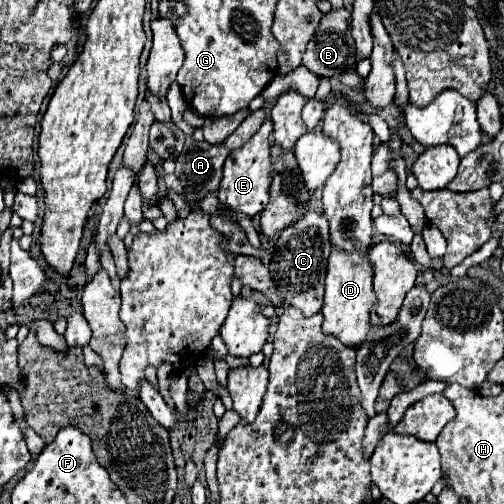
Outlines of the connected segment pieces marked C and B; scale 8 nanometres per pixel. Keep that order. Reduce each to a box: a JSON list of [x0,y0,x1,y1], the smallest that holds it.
[[269,212,331,316],[303,8,357,76]]

